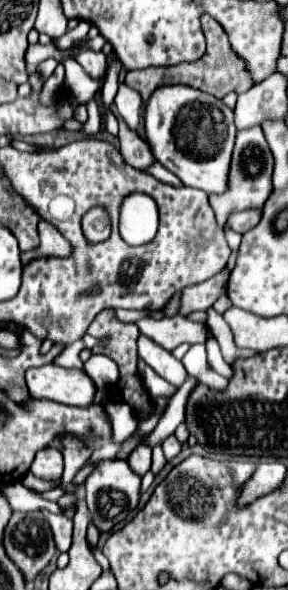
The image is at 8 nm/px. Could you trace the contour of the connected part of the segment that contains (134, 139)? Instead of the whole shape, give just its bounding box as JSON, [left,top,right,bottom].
[111,103,156,170]

